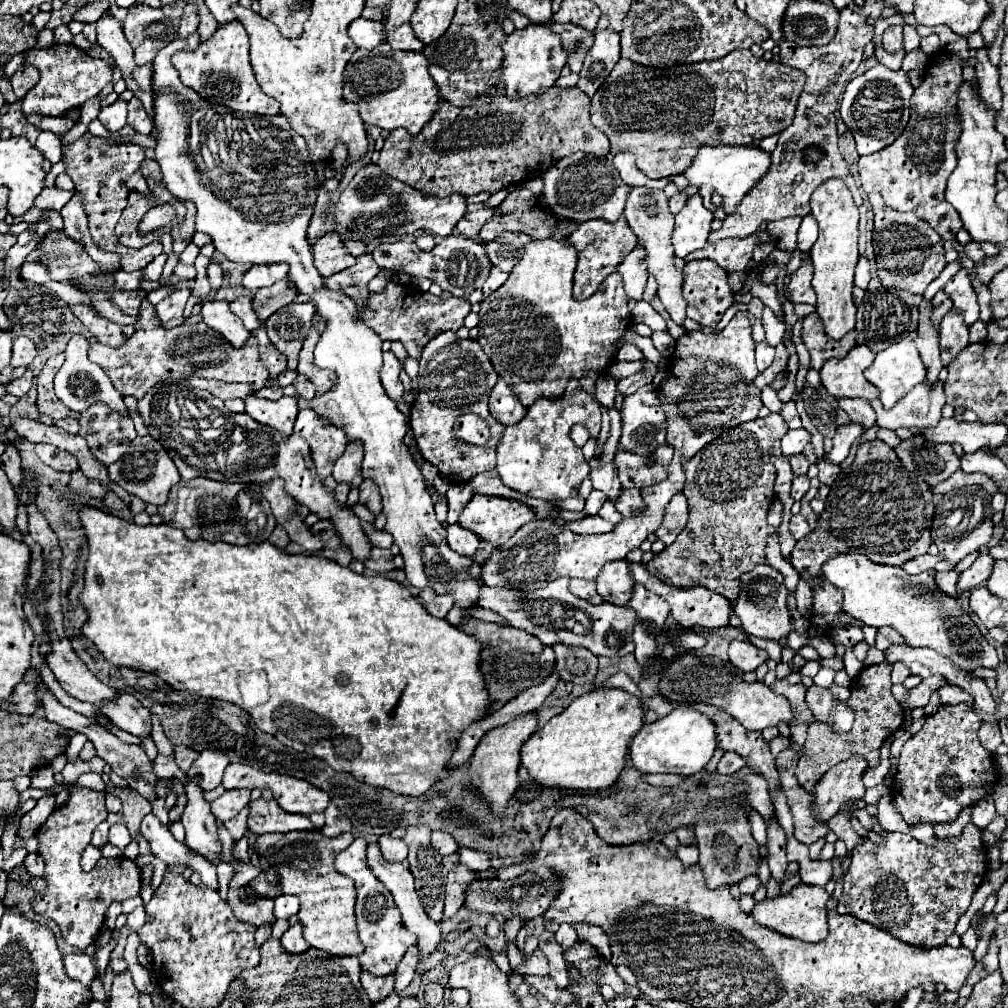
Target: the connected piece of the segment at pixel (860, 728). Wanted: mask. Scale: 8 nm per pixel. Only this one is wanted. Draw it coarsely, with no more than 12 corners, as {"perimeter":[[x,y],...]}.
{"perimeter":[[868,666],[848,700],[854,728],[836,734],[813,722],[796,778],[816,782],[850,754],[878,764],[904,724],[890,692],[892,666]]}

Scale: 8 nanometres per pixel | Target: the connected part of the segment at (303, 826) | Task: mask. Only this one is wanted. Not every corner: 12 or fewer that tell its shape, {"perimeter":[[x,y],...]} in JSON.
{"perimeter":[[274,798],[252,800],[256,834],[316,830],[308,816],[284,812]]}

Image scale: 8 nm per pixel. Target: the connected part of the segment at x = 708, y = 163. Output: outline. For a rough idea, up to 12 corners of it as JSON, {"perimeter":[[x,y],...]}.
{"perimeter":[[702,146],[684,172],[732,214],[770,168],[770,152]]}

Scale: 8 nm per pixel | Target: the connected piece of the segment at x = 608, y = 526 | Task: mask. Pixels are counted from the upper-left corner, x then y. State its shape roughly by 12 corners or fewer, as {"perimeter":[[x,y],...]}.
{"perimeter":[[600,516],[566,524],[576,534],[604,534],[614,528]]}

